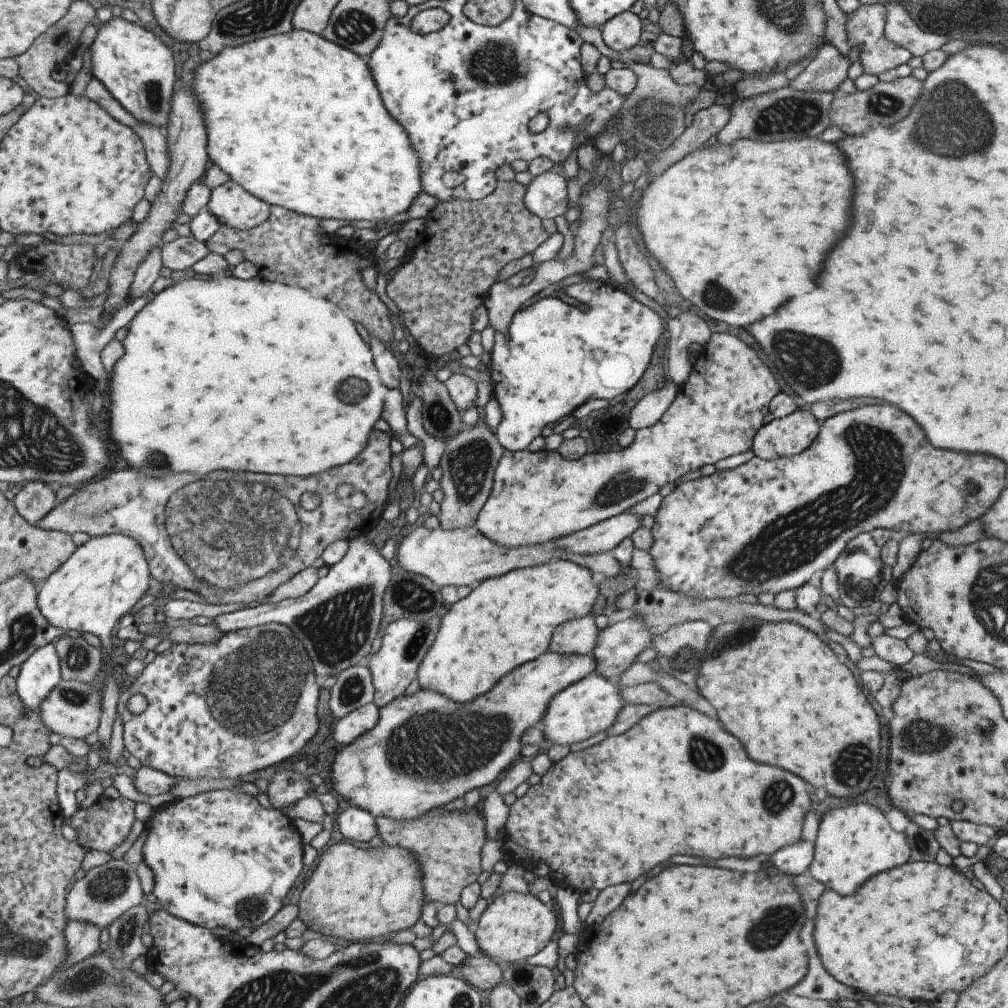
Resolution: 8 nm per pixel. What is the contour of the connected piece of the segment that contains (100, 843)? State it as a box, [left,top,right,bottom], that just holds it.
[69,797,135,852]

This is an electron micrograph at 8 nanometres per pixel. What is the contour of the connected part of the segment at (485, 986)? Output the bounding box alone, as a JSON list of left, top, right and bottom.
[461,957,503,991]

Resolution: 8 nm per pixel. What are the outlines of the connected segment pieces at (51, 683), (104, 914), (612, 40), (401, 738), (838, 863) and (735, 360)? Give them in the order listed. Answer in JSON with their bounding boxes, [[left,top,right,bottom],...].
[[14,644,60,713],[64,859,143,928],[598,11,643,53],[330,651,595,821],[806,804,910,896],[474,332,779,548]]

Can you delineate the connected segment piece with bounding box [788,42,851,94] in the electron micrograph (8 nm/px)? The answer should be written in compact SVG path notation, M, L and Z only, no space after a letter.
M825 42L819 48L815 58L805 66L805 70L790 80L788 86L795 90L809 89L812 91L831 91L833 94L839 94L835 90L837 90L839 83L847 77L847 68L850 64L847 56L841 56L833 45Z

